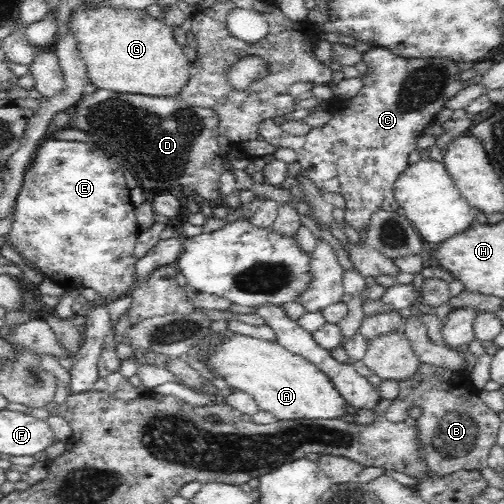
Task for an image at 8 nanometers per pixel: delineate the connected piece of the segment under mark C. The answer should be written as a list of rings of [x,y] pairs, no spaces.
[[[371,48],[363,53],[362,63],[366,66],[363,73],[366,75],[366,78],[362,78],[363,87],[360,89],[360,92],[356,94],[354,98],[347,99],[345,108],[336,110],[334,116],[332,116],[332,120],[326,122],[322,128],[311,128],[306,136],[292,136],[282,130],[281,126],[276,125],[272,119],[263,121],[259,127],[259,134],[271,146],[274,146],[276,149],[289,148],[298,153],[298,163],[300,163],[300,166],[302,167],[301,174],[310,179],[310,181],[318,187],[320,192],[342,194],[345,200],[345,220],[348,224],[352,224],[356,230],[362,230],[364,226],[368,226],[371,216],[375,212],[378,212],[379,210],[396,211],[401,207],[394,196],[395,183],[400,177],[400,174],[408,168],[408,158],[411,152],[417,149],[417,139],[423,135],[424,130],[432,124],[436,116],[446,109],[446,102],[448,102],[452,96],[458,94],[458,92],[464,88],[464,84],[466,84],[466,81],[460,78],[461,71],[458,64],[444,58],[404,59],[401,57],[397,58],[397,56],[392,54],[392,51],[388,50],[388,48]]]

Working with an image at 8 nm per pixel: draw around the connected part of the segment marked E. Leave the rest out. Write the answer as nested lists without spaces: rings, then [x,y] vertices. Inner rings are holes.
[[[50,139],[38,148],[25,170],[11,228],[6,234],[8,244],[26,263],[34,264],[44,277],[64,289],[94,288],[105,300],[118,300],[138,283],[134,279],[137,264],[134,250],[141,230],[130,191],[121,166],[112,162],[98,146],[87,141]]]

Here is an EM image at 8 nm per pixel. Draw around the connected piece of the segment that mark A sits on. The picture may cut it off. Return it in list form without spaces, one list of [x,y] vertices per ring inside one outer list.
[[[234,335],[213,348],[208,363],[226,380],[230,389],[244,392],[277,420],[341,419],[347,400],[336,390],[332,379],[315,364],[286,350],[280,343]]]

